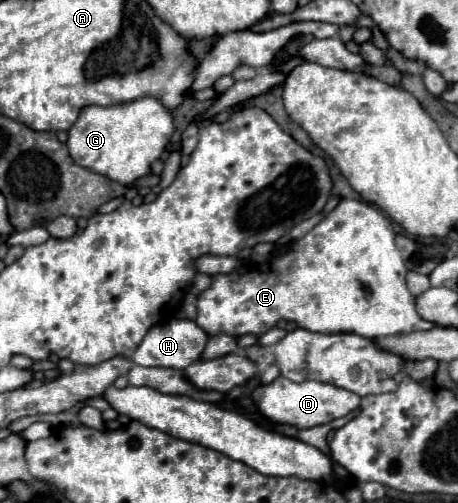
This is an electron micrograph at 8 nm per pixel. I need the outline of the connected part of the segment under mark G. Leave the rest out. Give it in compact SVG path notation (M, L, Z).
M143 97L125 105L99 107L89 105L81 111L79 119L69 129L67 149L71 159L99 175L109 177L123 187L133 185L141 177L151 175L151 163L155 163L165 151L173 135L173 115L159 99Z

